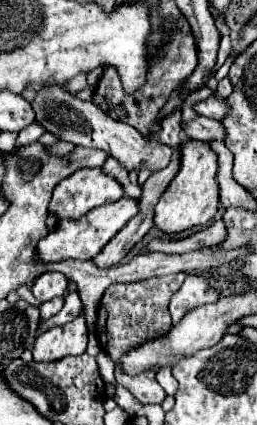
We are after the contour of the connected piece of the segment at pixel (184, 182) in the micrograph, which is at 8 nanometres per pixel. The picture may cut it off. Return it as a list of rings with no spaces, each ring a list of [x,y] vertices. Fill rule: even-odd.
[[[193,139],[179,143],[179,153],[179,171],[155,207],[155,225],[163,233],[181,233],[197,225],[207,225],[219,209],[219,185],[215,181],[217,153],[211,149],[209,143]]]

